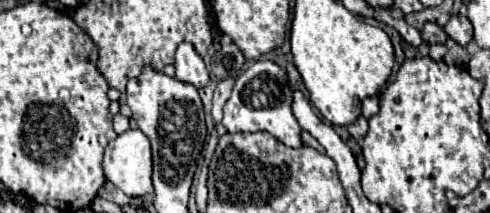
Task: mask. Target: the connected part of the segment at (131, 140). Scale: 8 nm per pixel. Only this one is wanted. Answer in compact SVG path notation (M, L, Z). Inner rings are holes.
M127 130L105 150L105 178L127 196L151 196L152 152L149 138L141 130Z

